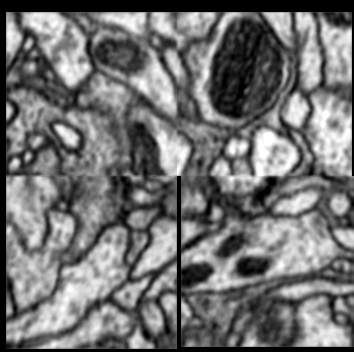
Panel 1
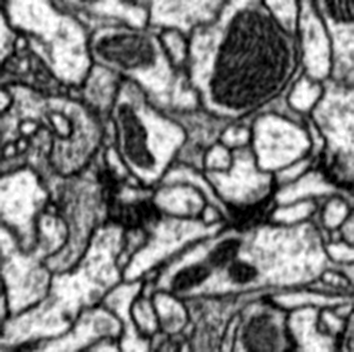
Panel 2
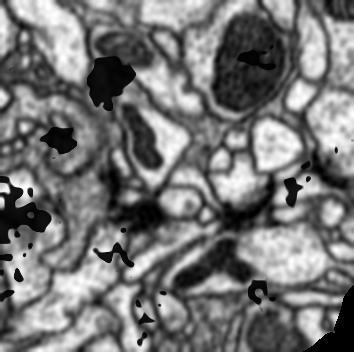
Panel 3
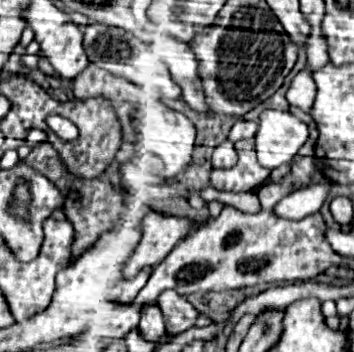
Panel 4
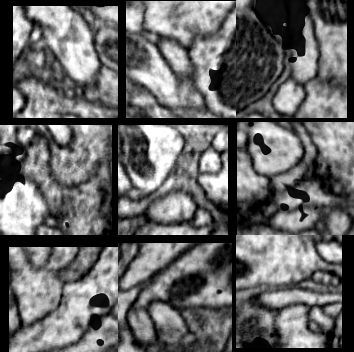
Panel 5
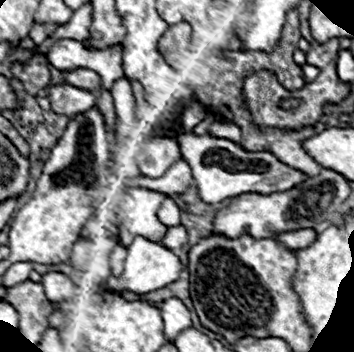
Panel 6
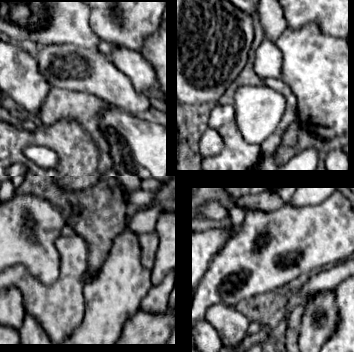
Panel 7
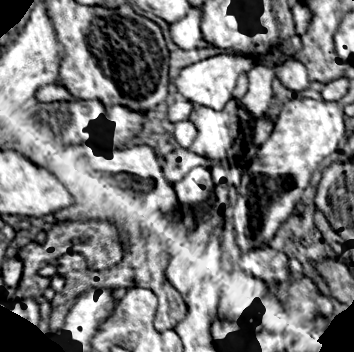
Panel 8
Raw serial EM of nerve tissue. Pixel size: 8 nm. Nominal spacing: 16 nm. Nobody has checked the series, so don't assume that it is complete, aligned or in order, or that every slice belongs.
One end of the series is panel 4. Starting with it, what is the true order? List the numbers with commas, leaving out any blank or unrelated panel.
4, 7, 1, 5, 2, 3, 6, 8

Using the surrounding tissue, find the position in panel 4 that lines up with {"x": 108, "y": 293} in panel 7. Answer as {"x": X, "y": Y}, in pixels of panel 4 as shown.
{"x": 80, "y": 285}

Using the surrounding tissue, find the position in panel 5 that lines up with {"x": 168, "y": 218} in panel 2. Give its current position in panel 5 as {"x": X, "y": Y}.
{"x": 159, "y": 227}

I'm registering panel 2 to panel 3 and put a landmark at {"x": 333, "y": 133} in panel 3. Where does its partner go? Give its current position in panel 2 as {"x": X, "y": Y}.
{"x": 341, "y": 131}

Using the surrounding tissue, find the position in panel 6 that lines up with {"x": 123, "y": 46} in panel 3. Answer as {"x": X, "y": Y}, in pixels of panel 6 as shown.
{"x": 318, "y": 201}

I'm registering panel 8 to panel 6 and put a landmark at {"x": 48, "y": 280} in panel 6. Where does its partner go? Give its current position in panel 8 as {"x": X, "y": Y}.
{"x": 304, "y": 81}

